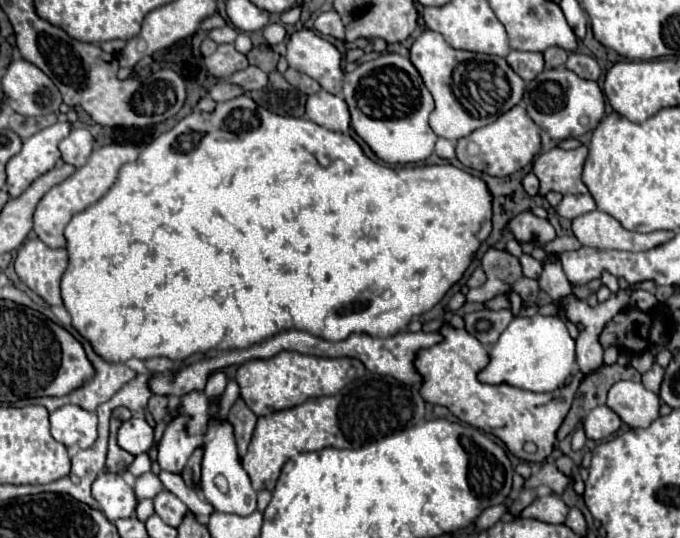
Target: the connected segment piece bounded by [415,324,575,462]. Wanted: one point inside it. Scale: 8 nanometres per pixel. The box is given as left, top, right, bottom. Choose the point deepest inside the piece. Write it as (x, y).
(449, 369)

